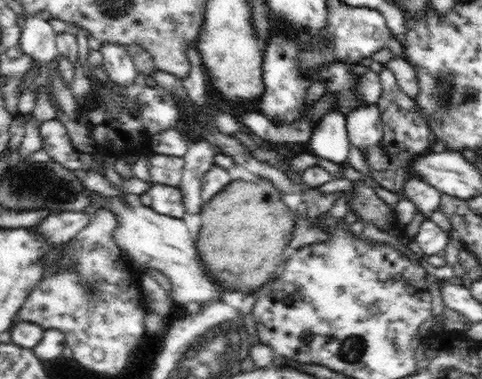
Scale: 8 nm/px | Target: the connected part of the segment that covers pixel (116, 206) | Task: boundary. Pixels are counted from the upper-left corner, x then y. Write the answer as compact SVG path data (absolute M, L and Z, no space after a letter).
M128 193L125 198L128 206L118 197L106 206L106 210L116 215L117 226L112 232L112 237L123 255L127 254L127 259L143 271L146 271L145 268L154 268L168 277L172 288L178 290L178 298L174 298L173 304L202 304L206 300L224 298L226 291L205 270L200 253L196 249L196 239L190 235L184 219L164 216L151 207L143 206L137 194Z

